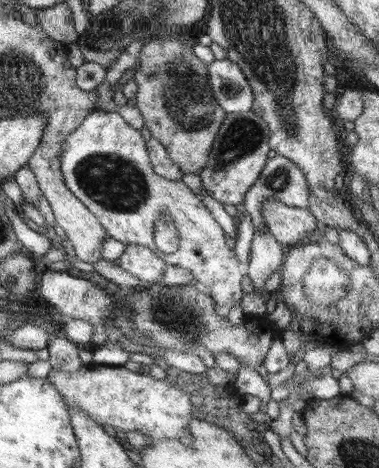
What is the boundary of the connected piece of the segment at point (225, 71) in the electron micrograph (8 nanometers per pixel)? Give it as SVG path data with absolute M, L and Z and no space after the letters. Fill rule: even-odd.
M229 59L207 63L207 74L218 104L227 112L248 112L253 91L238 64Z

